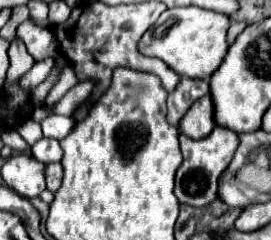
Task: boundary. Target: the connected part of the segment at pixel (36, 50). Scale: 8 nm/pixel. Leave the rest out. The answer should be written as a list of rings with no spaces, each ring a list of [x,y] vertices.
[[[30,21],[20,24],[16,37],[24,41],[28,52],[36,61],[42,61],[49,56],[58,56],[60,53],[52,31],[34,25]]]

